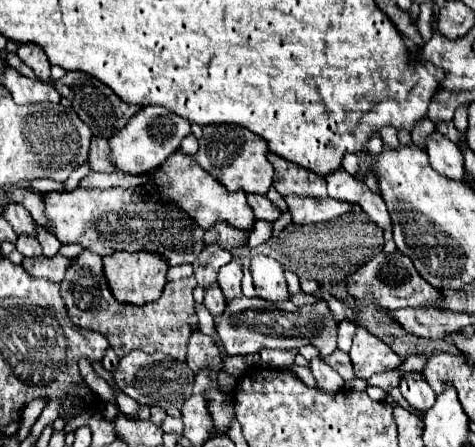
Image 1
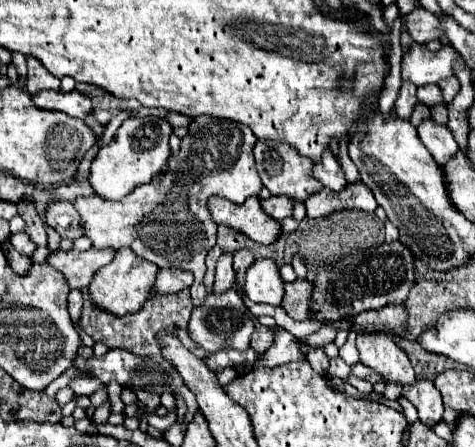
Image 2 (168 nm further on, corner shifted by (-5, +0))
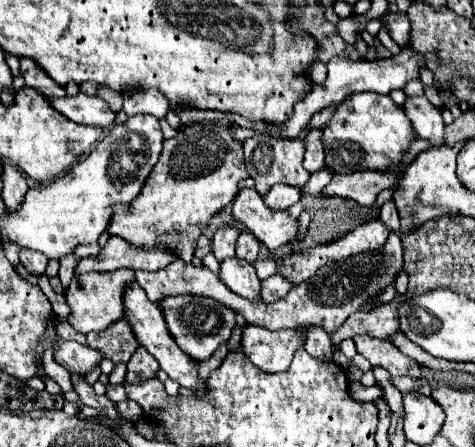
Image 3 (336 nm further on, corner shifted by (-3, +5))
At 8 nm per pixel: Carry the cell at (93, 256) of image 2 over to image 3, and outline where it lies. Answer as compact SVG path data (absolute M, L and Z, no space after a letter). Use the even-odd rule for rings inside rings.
M110 236L110 240L106 242L106 246L102 246L98 256L88 256L88 258L80 258L76 262L74 274L86 274L86 272L108 272L108 270L118 270L118 268L132 268L132 270L160 270L164 266L168 266L172 260L176 260L176 256L160 252L156 248L144 252L140 248L132 248L132 244L128 244L126 240L120 240L116 236Z

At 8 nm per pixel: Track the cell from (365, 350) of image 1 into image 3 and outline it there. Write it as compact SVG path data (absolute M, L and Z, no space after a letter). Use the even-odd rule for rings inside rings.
M356 336L352 338L356 344L356 350L372 364L382 366L390 372L390 376L420 376L420 366L404 356L390 340L376 340L370 336Z

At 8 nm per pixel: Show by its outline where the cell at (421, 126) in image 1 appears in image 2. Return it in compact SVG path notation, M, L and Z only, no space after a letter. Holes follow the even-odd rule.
M416 103L414 105L414 111L412 111L412 115L410 115L410 123L414 123L416 127L420 125L420 121L424 121L424 119L428 119L430 117L430 109L424 105L424 103Z

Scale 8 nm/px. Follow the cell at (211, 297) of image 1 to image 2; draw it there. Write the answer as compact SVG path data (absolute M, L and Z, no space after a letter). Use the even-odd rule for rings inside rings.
M224 251L220 255L220 259L216 261L216 279L214 279L214 293L222 293L226 289L232 287L232 281L234 281L234 271L232 271L232 257L234 253L230 251Z

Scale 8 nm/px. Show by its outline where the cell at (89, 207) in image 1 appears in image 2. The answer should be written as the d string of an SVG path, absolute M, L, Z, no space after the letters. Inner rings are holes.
M194 117L188 125L188 133L182 139L180 151L170 155L166 169L154 177L150 183L138 185L130 195L126 195L120 201L104 201L100 197L78 197L74 201L74 207L80 211L86 237L92 239L94 247L130 247L138 257L154 263L156 267L176 267L194 273L196 279L204 277L206 265L204 257L208 251L216 245L216 223L212 221L212 215L208 211L208 199L212 195L230 199L232 203L244 203L250 195L258 195L264 187L254 165L254 145L256 145L254 133L236 121L230 119L216 119L216 117Z

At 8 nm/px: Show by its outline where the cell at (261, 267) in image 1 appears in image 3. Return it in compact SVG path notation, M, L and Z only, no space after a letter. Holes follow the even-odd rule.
M228 258L220 264L220 280L236 294L258 302L260 300L260 278L256 276L256 268L238 258Z

